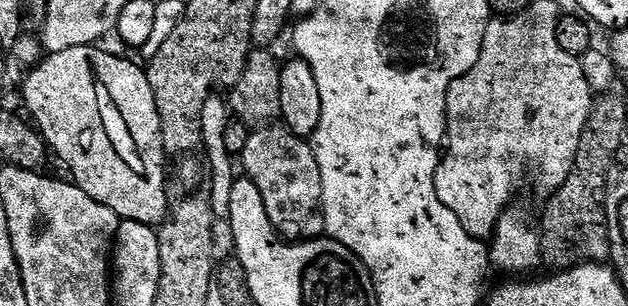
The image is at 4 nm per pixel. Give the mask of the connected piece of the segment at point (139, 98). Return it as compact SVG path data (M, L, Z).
M82 45L81 47L69 47L69 51L57 51L47 53L44 61L32 71L27 77L27 82L23 85L23 101L27 104L30 120L33 122L39 134L47 142L48 150L55 153L67 164L70 180L78 185L85 195L89 195L109 211L113 211L121 219L145 223L152 227L158 227L167 220L167 178L169 176L169 166L167 156L163 154L163 136L161 135L161 119L157 111L157 103L153 99L153 87L149 87L149 79L142 68L139 69L131 61L126 61L123 57L114 57L111 53L99 49L95 45Z

